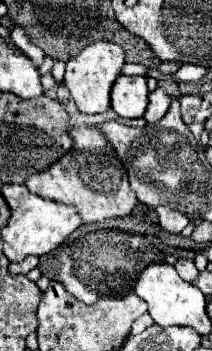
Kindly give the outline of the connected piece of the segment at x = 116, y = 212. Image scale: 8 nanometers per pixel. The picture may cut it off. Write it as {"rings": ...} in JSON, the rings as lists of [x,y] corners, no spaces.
{"rings":[[[70,126],[70,134],[74,138],[74,148],[72,152],[68,152],[66,156],[62,156],[56,164],[52,164],[50,168],[46,168],[44,172],[38,172],[36,176],[30,176],[26,180],[26,186],[32,194],[38,194],[46,200],[54,200],[66,206],[74,206],[78,210],[78,216],[82,218],[82,222],[102,222],[108,218],[116,218],[116,216],[126,216],[134,210],[134,206],[138,204],[136,194],[132,192],[130,184],[128,184],[128,174],[124,170],[124,166],[120,164],[120,160],[116,160],[116,154],[112,152],[112,146],[100,136],[100,130],[94,126]]]}

